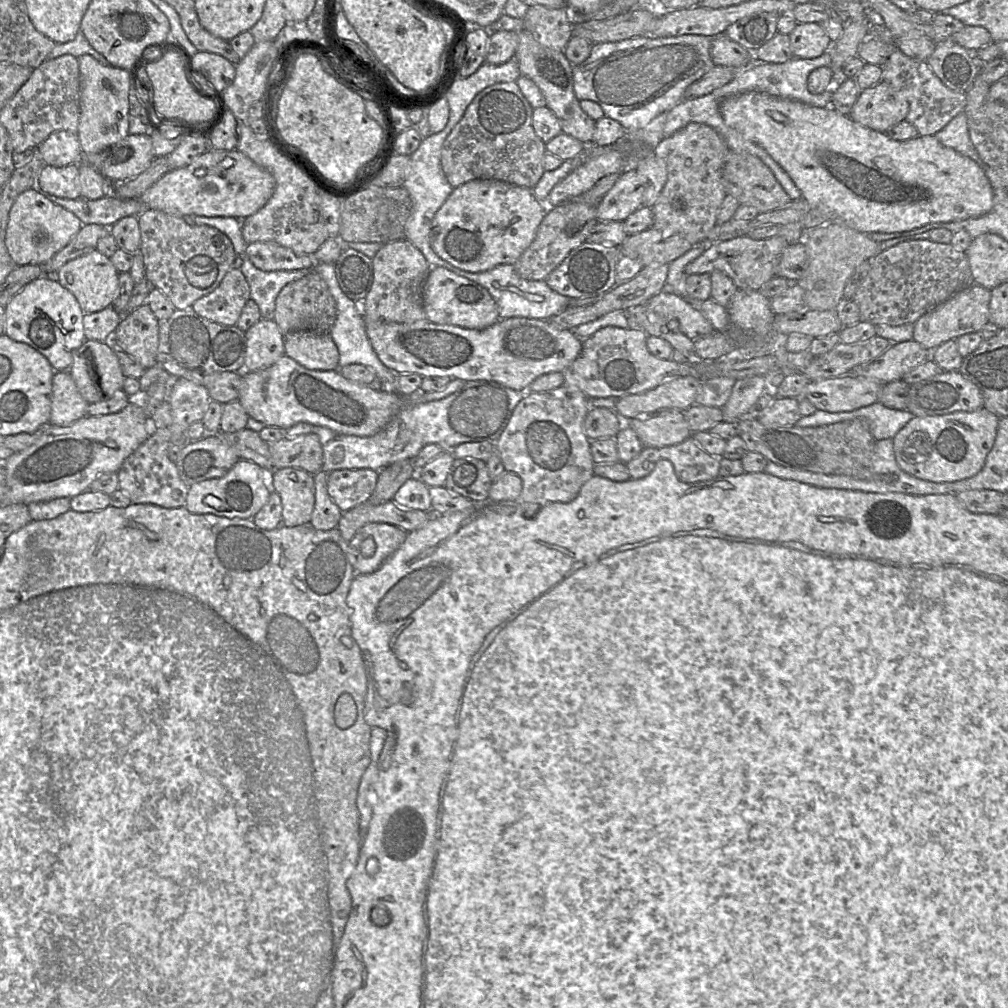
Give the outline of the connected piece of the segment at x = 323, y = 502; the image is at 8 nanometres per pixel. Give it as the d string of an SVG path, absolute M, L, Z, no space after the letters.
M320 471L314 475L315 507L310 520L311 526L323 531L337 527L343 513L329 495L328 474Z

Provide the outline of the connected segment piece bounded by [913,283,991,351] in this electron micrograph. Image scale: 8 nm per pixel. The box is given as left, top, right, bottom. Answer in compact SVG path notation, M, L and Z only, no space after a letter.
M974 283L922 315L914 323L913 340L925 349L933 351L948 340L979 332L989 322L990 299L991 290Z

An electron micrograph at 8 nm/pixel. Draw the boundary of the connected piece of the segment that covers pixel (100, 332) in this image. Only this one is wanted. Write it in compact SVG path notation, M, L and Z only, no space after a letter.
M112 306L99 312L84 314L83 326L86 340L110 341L118 328L123 314Z

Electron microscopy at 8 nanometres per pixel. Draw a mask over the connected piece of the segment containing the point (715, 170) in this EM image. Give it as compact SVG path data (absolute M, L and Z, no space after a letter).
M691 122L664 138L653 152L664 161L667 180L651 207L654 219L652 228L665 236L679 234L693 246L701 245L716 225L717 213L727 195L723 170L730 151L719 133L703 123Z

